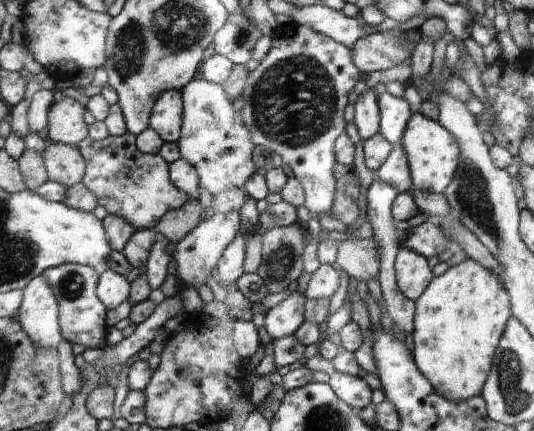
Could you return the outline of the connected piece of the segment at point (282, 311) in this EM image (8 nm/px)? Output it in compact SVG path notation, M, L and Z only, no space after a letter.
M293 290L292 296L288 296L279 304L276 304L265 313L265 328L272 339L284 338L294 335L296 330L305 321L305 293Z

